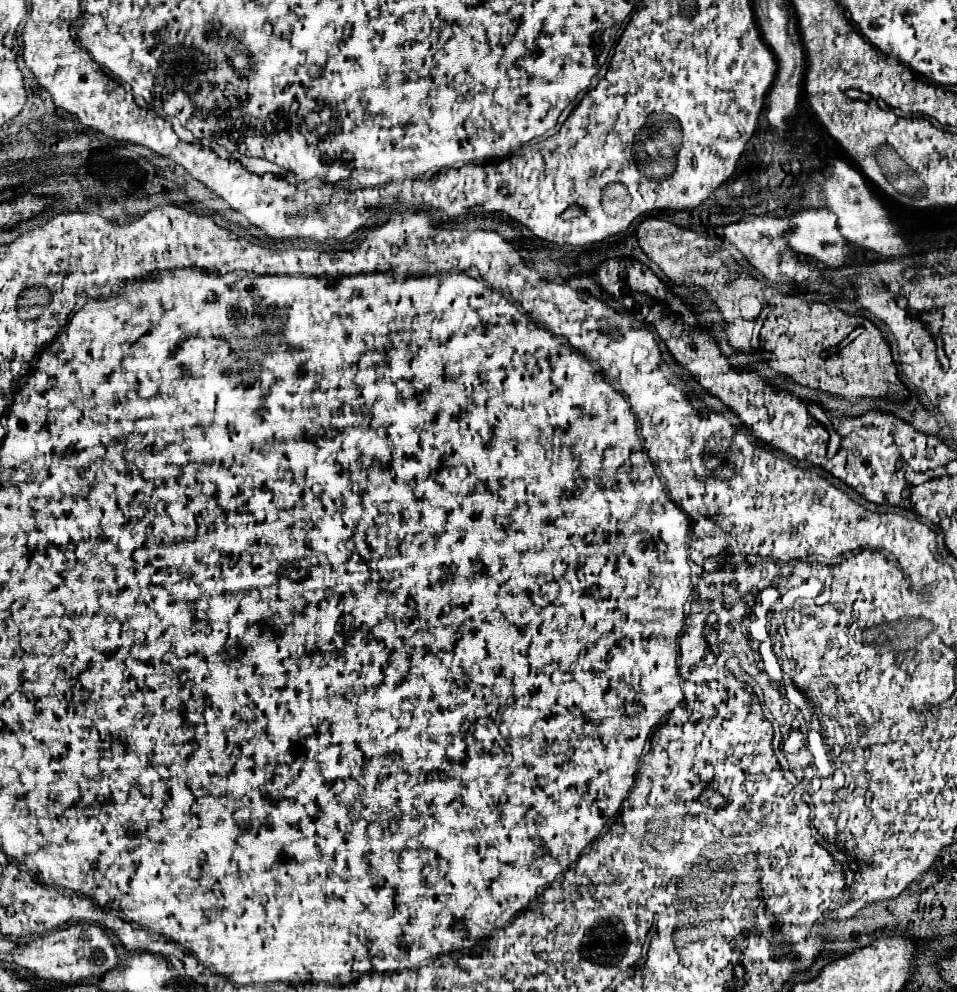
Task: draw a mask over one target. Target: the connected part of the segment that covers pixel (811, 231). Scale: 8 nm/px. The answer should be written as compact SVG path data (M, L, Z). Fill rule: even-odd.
M800 209L800 211L794 211L790 215L784 217L788 223L792 223L794 227L788 229L782 239L792 247L792 251L796 253L804 253L804 255L810 255L818 261L822 261L826 267L830 269L836 269L844 263L848 263L848 255L852 253L852 247L846 243L846 239L838 233L838 225L836 225L836 217L830 215L830 211L826 209Z

